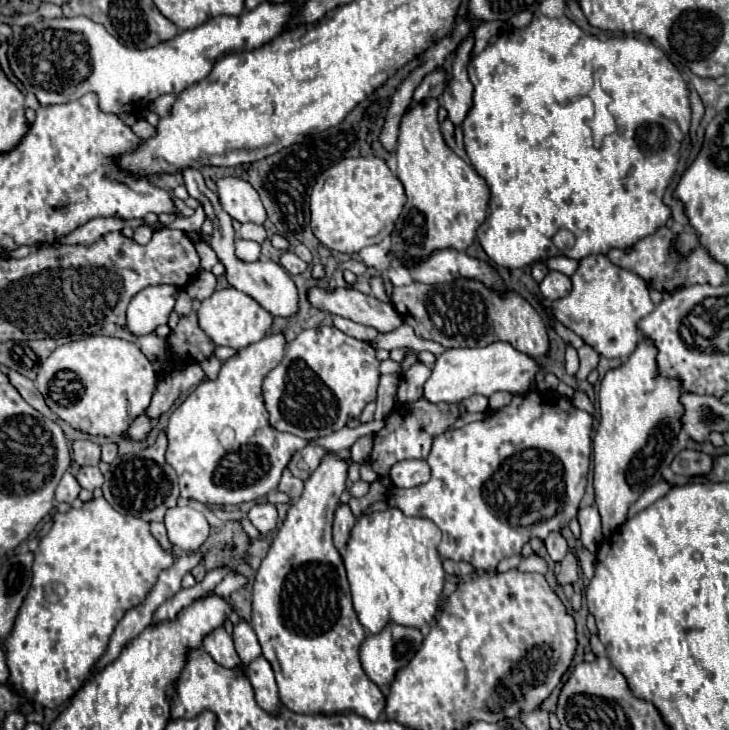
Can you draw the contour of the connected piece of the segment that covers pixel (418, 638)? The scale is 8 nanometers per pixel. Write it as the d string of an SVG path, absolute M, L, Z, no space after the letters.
M386 624L382 632L378 634L368 634L364 638L364 642L360 644L360 662L364 672L368 674L368 678L378 684L382 690L390 686L390 682L394 680L394 674L406 666L406 662L410 662L410 658L418 652L420 644L422 644L424 636L418 628L410 628L410 626L400 626L400 624Z

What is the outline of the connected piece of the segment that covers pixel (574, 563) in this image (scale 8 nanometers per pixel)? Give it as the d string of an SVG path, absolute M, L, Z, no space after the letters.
M568 552L568 556L560 564L556 582L558 582L558 586L566 586L566 584L574 584L576 580L578 580L578 560L572 552Z

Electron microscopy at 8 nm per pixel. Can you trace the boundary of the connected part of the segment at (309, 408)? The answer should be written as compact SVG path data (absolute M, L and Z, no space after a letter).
M318 326L302 330L286 348L282 362L268 372L262 384L270 426L318 440L346 426L350 418L358 418L364 406L376 400L380 380L380 362L370 342L346 336L334 326Z

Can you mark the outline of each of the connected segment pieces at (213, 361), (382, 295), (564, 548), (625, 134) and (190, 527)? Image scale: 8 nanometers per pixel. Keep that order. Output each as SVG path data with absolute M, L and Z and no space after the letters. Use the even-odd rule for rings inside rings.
M211 355L210 358L202 360L202 362L200 362L200 366L202 366L202 370L206 372L206 376L208 376L208 378L216 378L218 368L220 368L220 360L218 360L215 355Z
M374 276L374 278L370 278L370 288L372 288L372 292L374 292L374 296L380 300L380 302L386 302L386 304L392 304L392 300L390 300L390 296L386 294L386 290L384 290L384 280L380 278L380 276Z
M550 534L550 538L546 538L544 544L546 544L546 550L554 562L560 562L568 552L568 544L562 538L562 534Z
M534 12L534 18L532 18L532 22L526 28L522 28L522 30L514 28L514 30L502 32L494 44L490 44L486 50L482 50L468 64L468 78L474 84L474 106L470 108L468 118L462 124L464 146L466 146L466 154L468 154L470 162L472 162L472 166L486 180L486 184L490 188L488 218L478 228L476 238L480 240L484 252L490 256L492 262L496 262L498 266L504 266L504 268L524 268L524 266L534 264L534 262L546 262L548 258L558 256L558 254L566 254L570 258L582 260L586 256L590 256L590 254L608 254L612 248L632 246L638 240L642 240L644 236L654 234L660 226L664 226L664 222L670 216L670 208L664 204L664 192L666 192L668 184L674 178L674 172L676 172L676 166L678 166L678 152L680 152L680 146L682 146L682 140L684 140L684 132L688 132L688 126L690 126L690 100L688 100L690 92L688 92L688 84L682 78L680 70L666 58L664 50L658 48L652 40L642 40L642 38L636 38L636 36L598 40L596 36L584 34L566 16L546 18L544 14ZM596 70L600 70L600 88L610 96L608 112L610 114L612 112L612 116L616 118L616 126L618 126L618 130L604 140L600 150L594 148L594 134L592 134L592 128L590 128L590 120L594 118L596 110L594 110L592 98L588 96L590 90L594 88ZM560 228L566 228L566 230L570 230L576 236L574 246L570 250L564 250L564 252L560 252L554 246L554 242L552 242L552 236Z
M174 506L166 510L164 524L168 530L170 542L180 552L198 550L210 534L210 524L206 516L188 506Z

